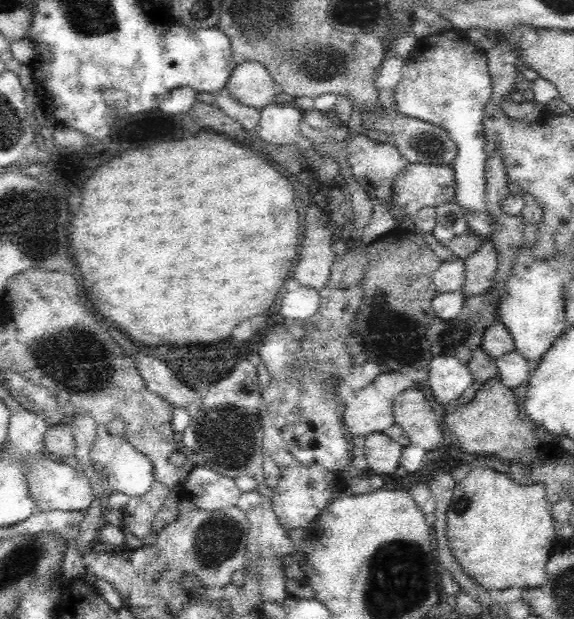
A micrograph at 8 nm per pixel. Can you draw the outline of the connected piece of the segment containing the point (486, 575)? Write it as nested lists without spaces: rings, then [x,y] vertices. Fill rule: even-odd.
[[[476,466],[455,484],[446,512],[446,538],[462,570],[488,590],[542,586],[547,581],[545,564],[558,541],[544,485],[522,486],[486,466]]]

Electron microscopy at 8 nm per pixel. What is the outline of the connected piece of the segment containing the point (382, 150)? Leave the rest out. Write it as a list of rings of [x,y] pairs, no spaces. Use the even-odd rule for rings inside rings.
[[[350,132],[346,139],[340,142],[340,145],[344,149],[346,162],[350,165],[353,180],[368,194],[373,205],[372,217],[368,220],[366,228],[363,228],[359,240],[360,244],[368,246],[372,242],[379,240],[383,235],[398,228],[396,219],[394,219],[391,212],[390,201],[393,198],[396,176],[406,167],[408,162],[391,143],[377,143],[362,133],[352,135]]]

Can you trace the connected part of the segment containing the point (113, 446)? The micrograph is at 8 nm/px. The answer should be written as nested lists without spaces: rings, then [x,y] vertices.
[[[110,435],[95,438],[90,446],[90,465],[101,478],[104,492],[122,492],[130,497],[144,496],[155,483],[154,465],[144,454],[134,448],[123,436]]]

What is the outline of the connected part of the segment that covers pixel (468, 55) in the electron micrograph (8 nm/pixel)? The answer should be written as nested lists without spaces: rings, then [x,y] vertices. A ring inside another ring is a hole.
[[[461,30],[430,33],[428,36],[418,37],[403,64],[401,73],[400,82],[394,88],[396,112],[443,128],[450,135],[457,146],[457,155],[451,164],[457,185],[454,202],[466,213],[485,213],[487,205],[484,168],[487,156],[484,146],[488,140],[483,129],[483,118],[493,88],[484,50],[476,47]]]

